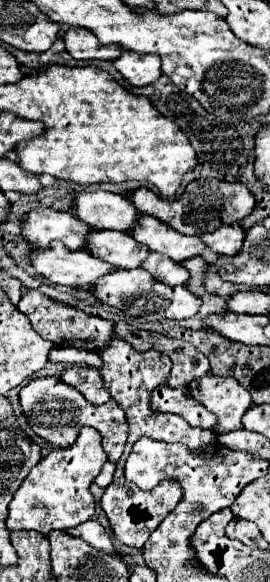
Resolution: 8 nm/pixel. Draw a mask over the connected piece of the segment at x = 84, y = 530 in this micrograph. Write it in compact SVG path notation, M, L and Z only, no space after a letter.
M97 520L83 522L81 526L75 526L73 530L65 530L65 532L67 532L67 534L73 534L75 538L81 538L81 540L89 542L91 546L95 546L95 548L99 548L99 550L105 550L105 552L109 552L109 554L113 554L113 556L123 558L121 554L115 552L113 544L111 544L111 536L107 534L107 530L105 530Z

